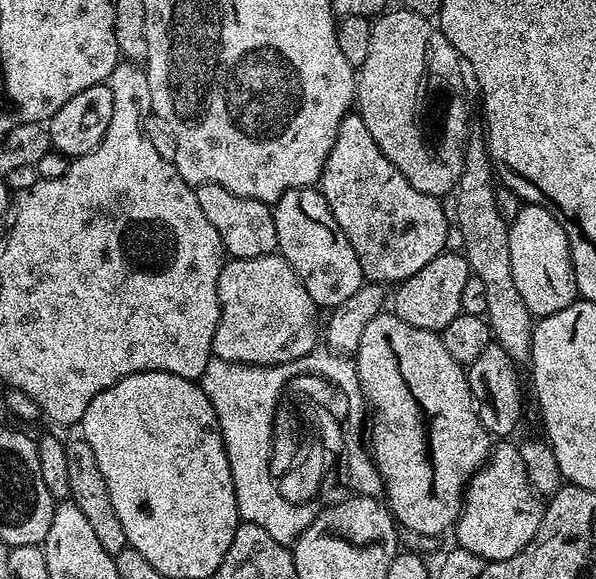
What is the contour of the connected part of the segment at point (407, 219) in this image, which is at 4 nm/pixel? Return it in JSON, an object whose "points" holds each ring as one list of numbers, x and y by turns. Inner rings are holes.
{"points":[[357,114,345,116,340,122,336,142,328,154,326,165,322,167,320,191,336,222,340,222,340,230,344,230,352,242,352,250,356,250,363,277,367,281,397,286,412,278,416,270,424,270,432,258,447,251,446,239,452,231,452,220,445,216,443,201,437,196,420,194,420,190,411,186,408,178,404,178,404,174,400,174,400,170,384,158,380,146,376,146,376,138,368,134,368,126,364,126,361,116]]}

